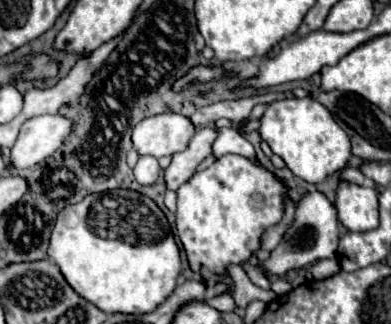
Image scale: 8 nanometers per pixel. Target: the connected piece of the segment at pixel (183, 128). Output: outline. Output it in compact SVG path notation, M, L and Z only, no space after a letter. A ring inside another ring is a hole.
M157 114L141 120L133 128L133 148L143 156L173 156L187 148L191 136L195 134L195 126L189 118L181 114Z

